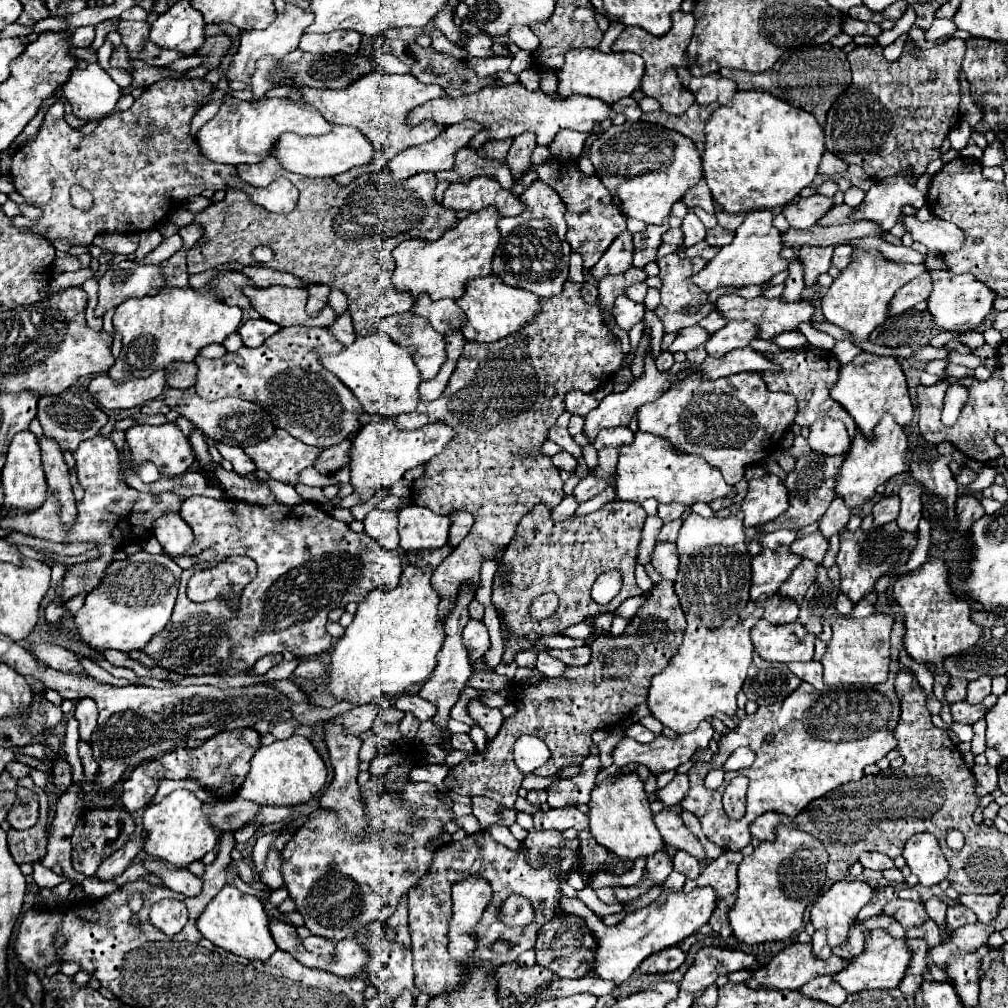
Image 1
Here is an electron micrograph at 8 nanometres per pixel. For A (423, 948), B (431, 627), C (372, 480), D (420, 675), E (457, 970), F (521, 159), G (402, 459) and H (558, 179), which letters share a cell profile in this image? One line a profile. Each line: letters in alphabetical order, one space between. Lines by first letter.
A E
B D
C G
F
H

